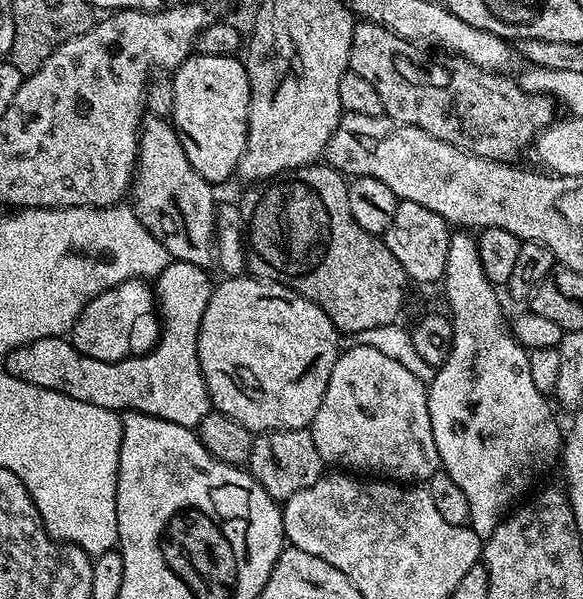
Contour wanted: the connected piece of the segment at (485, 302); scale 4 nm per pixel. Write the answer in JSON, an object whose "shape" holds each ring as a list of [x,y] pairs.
{"shape":[[[458,230],[451,235],[450,245],[448,246],[448,266],[444,277],[446,284],[446,304],[450,324],[454,328],[452,334],[452,350],[448,358],[442,364],[437,365],[434,379],[429,381],[426,397],[428,398],[428,414],[432,418],[432,438],[436,438],[436,450],[440,461],[441,471],[446,472],[464,490],[468,498],[468,510],[470,511],[469,527],[475,532],[483,542],[496,530],[499,520],[503,519],[511,511],[514,499],[549,466],[550,463],[557,461],[560,456],[560,449],[564,443],[563,429],[558,429],[558,424],[554,421],[554,416],[550,413],[551,401],[543,393],[536,390],[536,385],[532,383],[532,370],[528,370],[529,351],[523,348],[515,338],[513,331],[508,327],[508,320],[502,317],[502,304],[498,301],[499,289],[484,274],[484,266],[480,266],[480,250],[478,249],[477,239],[469,231]]]}

